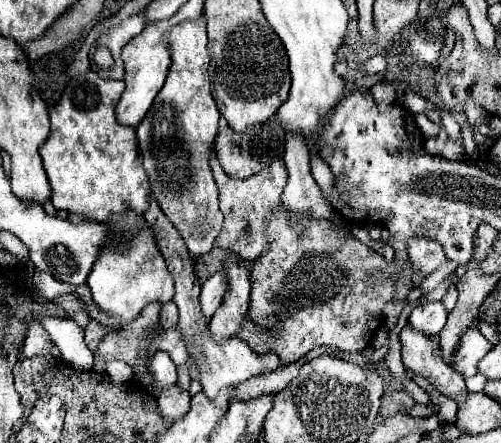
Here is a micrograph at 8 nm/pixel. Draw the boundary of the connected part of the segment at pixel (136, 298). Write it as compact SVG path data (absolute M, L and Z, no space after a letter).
M128 213L126 217L112 219L110 225L114 225L112 235L88 275L88 285L96 305L104 313L120 319L120 325L124 327L132 323L148 303L172 301L174 281L166 269L162 253L156 247L156 241L152 239L148 223L140 215Z

